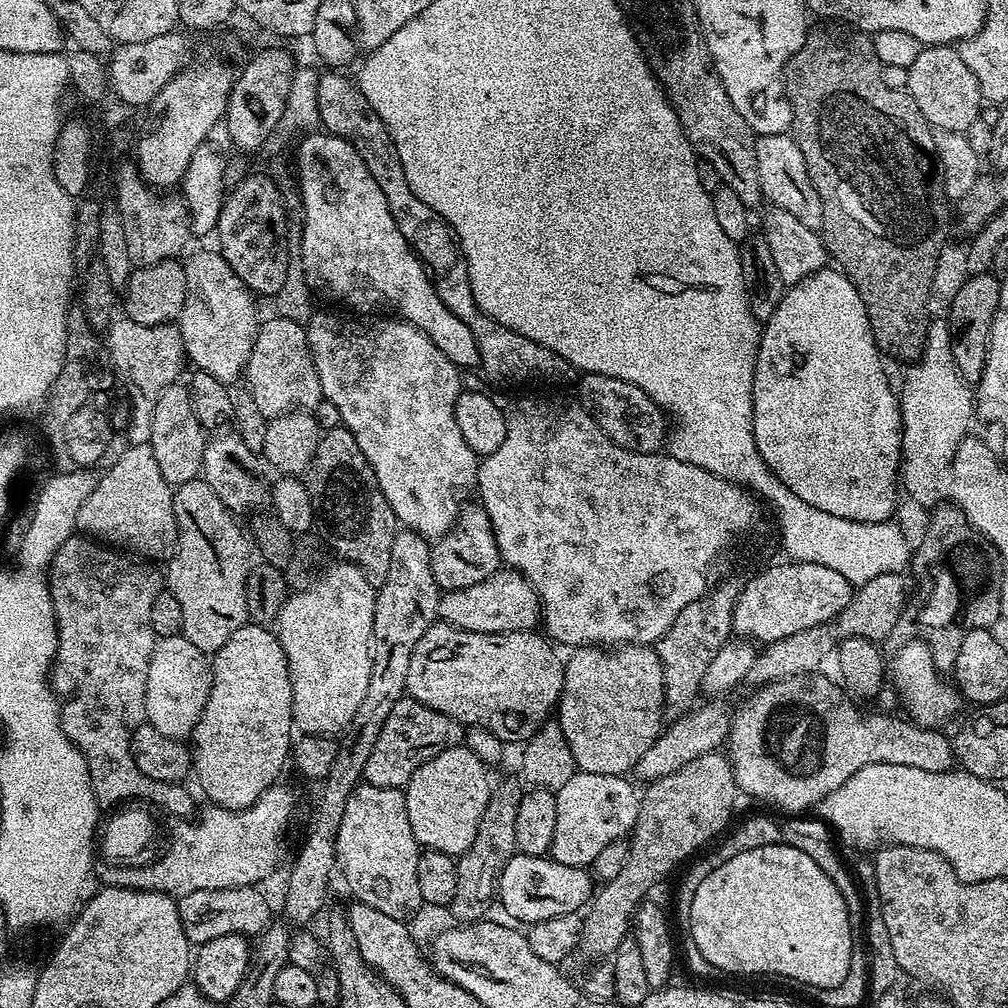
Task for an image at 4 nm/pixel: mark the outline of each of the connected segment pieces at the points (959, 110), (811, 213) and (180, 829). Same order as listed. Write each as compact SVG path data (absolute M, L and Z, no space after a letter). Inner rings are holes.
M947 44L921 47L914 66L908 68L906 91L918 102L924 123L933 129L967 133L970 125L980 118L982 97L978 90L978 78L970 74L959 51Z
M766 134L756 137L758 154L758 182L764 191L764 200L769 205L786 210L802 222L802 226L819 229L822 222L822 202L810 174L806 170L806 158L798 150L795 140L788 134Z
M277 782L271 788L267 788L264 793L259 796L249 808L243 808L235 812L234 810L226 810L225 808L217 808L215 806L205 807L205 812L201 811L195 817L196 824L188 824L192 822L176 822L171 825L172 833L176 835L176 840L172 844L172 852L163 852L164 864L156 864L156 868L131 868L131 866L108 866L103 870L103 883L110 888L137 888L138 890L152 890L153 892L165 892L166 895L179 898L186 894L194 894L194 890L226 890L227 888L251 888L259 885L259 880L264 880L276 867L280 864L280 855L284 852L284 835L288 832L288 823L292 820L292 815L296 812L296 796L288 788L283 788L283 783Z

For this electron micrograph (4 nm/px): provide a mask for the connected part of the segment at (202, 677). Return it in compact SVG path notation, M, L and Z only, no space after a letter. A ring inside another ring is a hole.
M182 634L179 636L159 637L150 654L150 668L146 670L146 720L154 726L154 730L166 734L166 738L187 741L200 721L202 710L206 706L206 698L212 685L212 670L209 657L194 642L190 642Z

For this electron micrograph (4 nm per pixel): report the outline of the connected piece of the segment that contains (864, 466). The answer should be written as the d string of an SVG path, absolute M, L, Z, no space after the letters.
M832 266L818 269L814 274L802 278L802 282L791 285L785 291L782 302L778 302L778 310L763 325L760 334L760 349L754 370L754 386L752 387L752 429L754 442L758 446L758 454L775 476L802 502L810 502L810 506L818 506L818 510L826 510L826 514L834 514L838 518L853 520L859 524L882 524L893 519L896 512L896 488L898 492L898 473L902 468L900 459L900 402L897 389L892 388L888 376L884 373L882 353L876 344L874 334L870 330L870 318L866 314L866 306L850 278Z

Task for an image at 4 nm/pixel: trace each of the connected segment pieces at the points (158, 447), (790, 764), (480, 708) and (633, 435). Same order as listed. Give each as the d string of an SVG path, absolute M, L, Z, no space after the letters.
M183 383L166 386L166 390L158 394L150 443L154 450L154 458L158 461L158 470L162 470L162 478L166 478L168 484L185 484L201 475L204 467L206 430L194 414L192 399Z
M809 674L807 676L791 676L790 678L786 678L785 680L779 680L778 682L770 682L769 684L757 687L755 689L756 693L753 694L752 697L748 700L748 709L745 710L741 716L731 717L730 727L728 729L728 739L726 741L726 755L730 763L732 763L732 773L734 774L734 778L736 779L737 789L741 793L744 792L748 796L753 796L756 800L765 800L768 804L781 804L782 807L785 808L788 814L804 814L809 810L807 808L815 809L823 800L826 798L828 794L834 794L834 790L838 790L838 786L842 786L842 782L846 782L849 778L854 778L854 774L858 774L858 770L862 770L862 766L874 766L875 764L897 764L898 766L918 766L922 770L930 770L931 772L950 772L953 771L954 765L956 764L956 755L954 754L954 750L952 749L951 739L946 735L943 736L943 731L937 730L935 728L919 728L917 724L913 724L911 720L907 718L901 718L901 720L895 720L892 716L883 716L880 712L859 712L858 709L855 708L853 697L849 696L847 692L844 691L843 687L835 679L832 680L828 676L824 676L825 674Z
M433 622L429 624L426 634L418 638L414 654L410 654L410 670L406 670L406 692L411 699L422 702L422 706L438 710L438 714L446 714L465 726L490 730L490 734L498 734L505 745L520 746L540 731L543 724L549 723L551 716L548 715L551 712L553 715L560 703L565 661L555 650L536 630L478 634L474 630L462 630L443 622Z
M583 373L579 377L579 403L584 405L594 422L615 444L632 452L660 452L670 435L670 420L638 386L625 380L610 378L606 374Z

